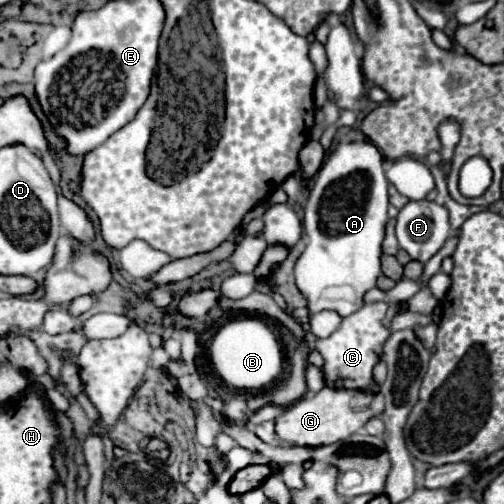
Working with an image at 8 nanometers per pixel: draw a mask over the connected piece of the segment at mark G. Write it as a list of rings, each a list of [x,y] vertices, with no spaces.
[[[323,387],[313,397],[303,397],[297,403],[285,407],[285,411],[275,419],[275,433],[283,447],[321,447],[331,445],[359,431],[367,419],[379,415],[383,411],[383,395],[381,393],[363,393],[363,391],[347,391],[347,389],[331,389]]]

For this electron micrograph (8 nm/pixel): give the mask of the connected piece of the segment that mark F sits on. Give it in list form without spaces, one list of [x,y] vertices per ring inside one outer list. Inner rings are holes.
[[[409,201],[397,215],[397,241],[411,259],[425,263],[449,237],[449,211],[435,201]]]

